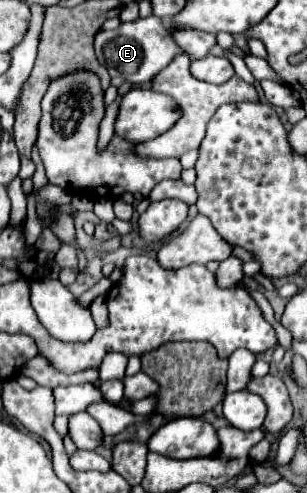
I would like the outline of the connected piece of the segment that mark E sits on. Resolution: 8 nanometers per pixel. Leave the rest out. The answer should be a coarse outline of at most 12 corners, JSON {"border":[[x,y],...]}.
{"border":[[155,16],[93,40],[99,64],[149,82],[183,52]]}

